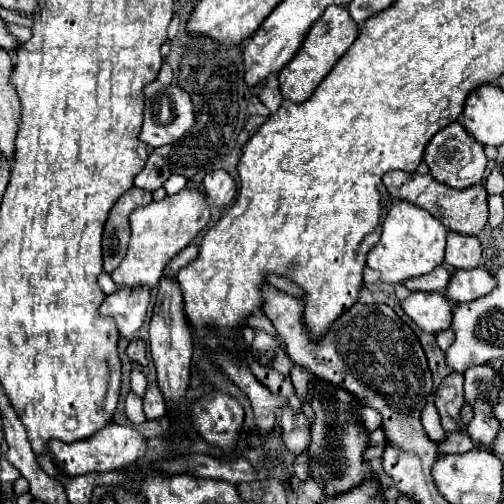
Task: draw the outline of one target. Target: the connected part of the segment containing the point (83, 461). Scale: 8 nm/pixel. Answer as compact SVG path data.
M108 424L104 430L98 432L98 436L88 438L84 442L66 444L60 440L52 440L50 452L54 454L54 460L62 468L62 472L68 476L80 476L80 474L88 474L88 472L110 472L110 470L126 468L132 462L136 462L138 458L142 458L146 452L146 438L132 426Z

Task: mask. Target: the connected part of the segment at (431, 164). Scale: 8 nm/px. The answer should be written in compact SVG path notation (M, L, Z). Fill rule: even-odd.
M452 122L450 126L446 126L444 130L440 130L438 134L434 134L434 138L428 142L426 150L424 150L424 162L430 168L430 174L456 190L464 190L470 188L474 184L480 184L484 178L484 170L486 170L486 156L484 156L484 146L480 142L476 142L464 128L460 122Z

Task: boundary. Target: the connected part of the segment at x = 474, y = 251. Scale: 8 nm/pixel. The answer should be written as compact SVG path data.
M448 232L448 244L446 244L446 264L456 270L472 270L480 264L482 246L476 236L456 236L454 232Z

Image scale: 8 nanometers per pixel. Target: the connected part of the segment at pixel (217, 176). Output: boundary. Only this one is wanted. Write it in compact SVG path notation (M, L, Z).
M214 170L204 178L204 192L212 204L218 208L228 208L236 198L236 182L228 172Z

